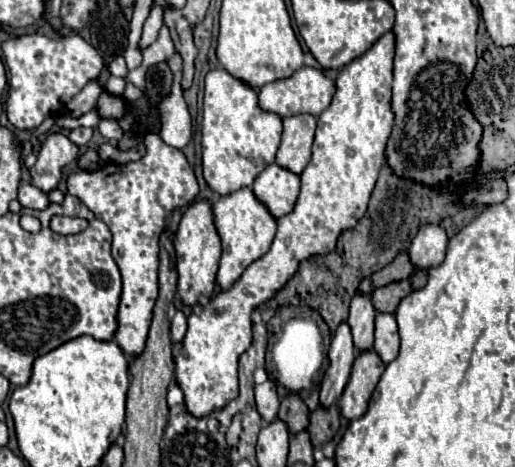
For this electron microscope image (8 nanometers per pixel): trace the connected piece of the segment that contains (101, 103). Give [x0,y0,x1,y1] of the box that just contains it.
[98,93,126,119]

